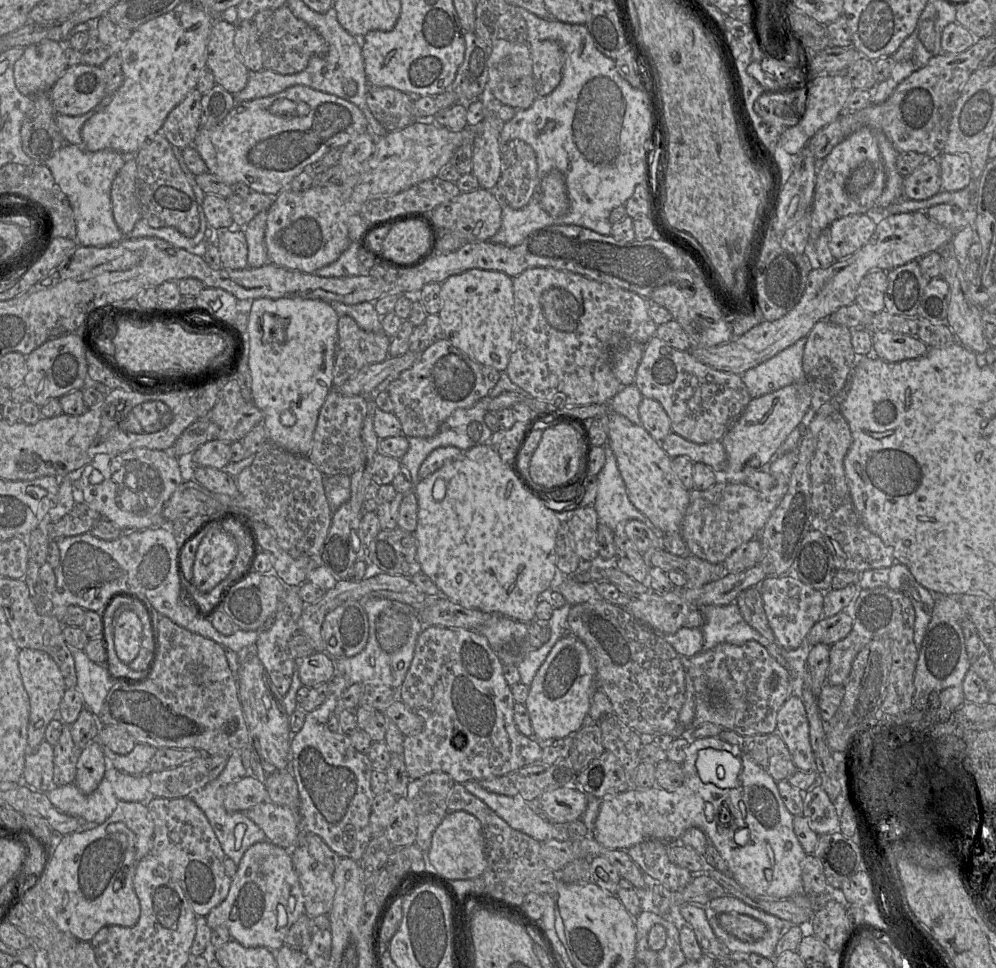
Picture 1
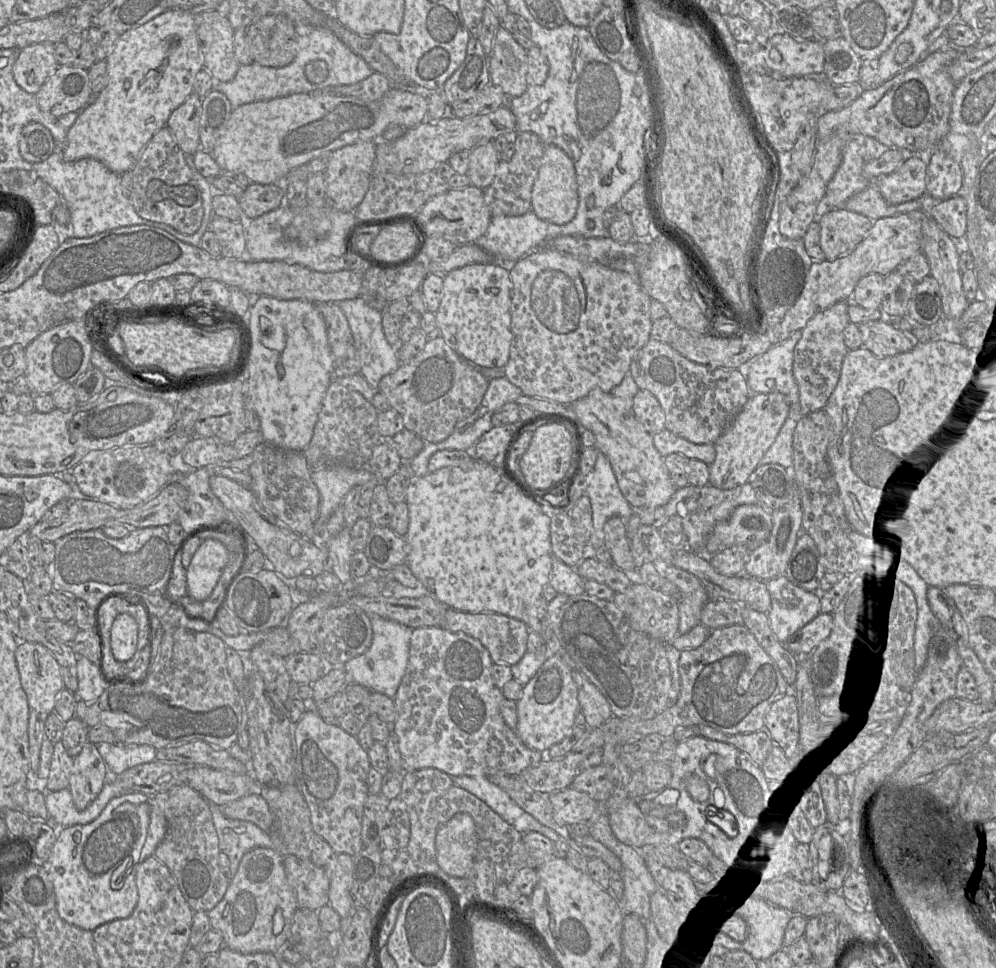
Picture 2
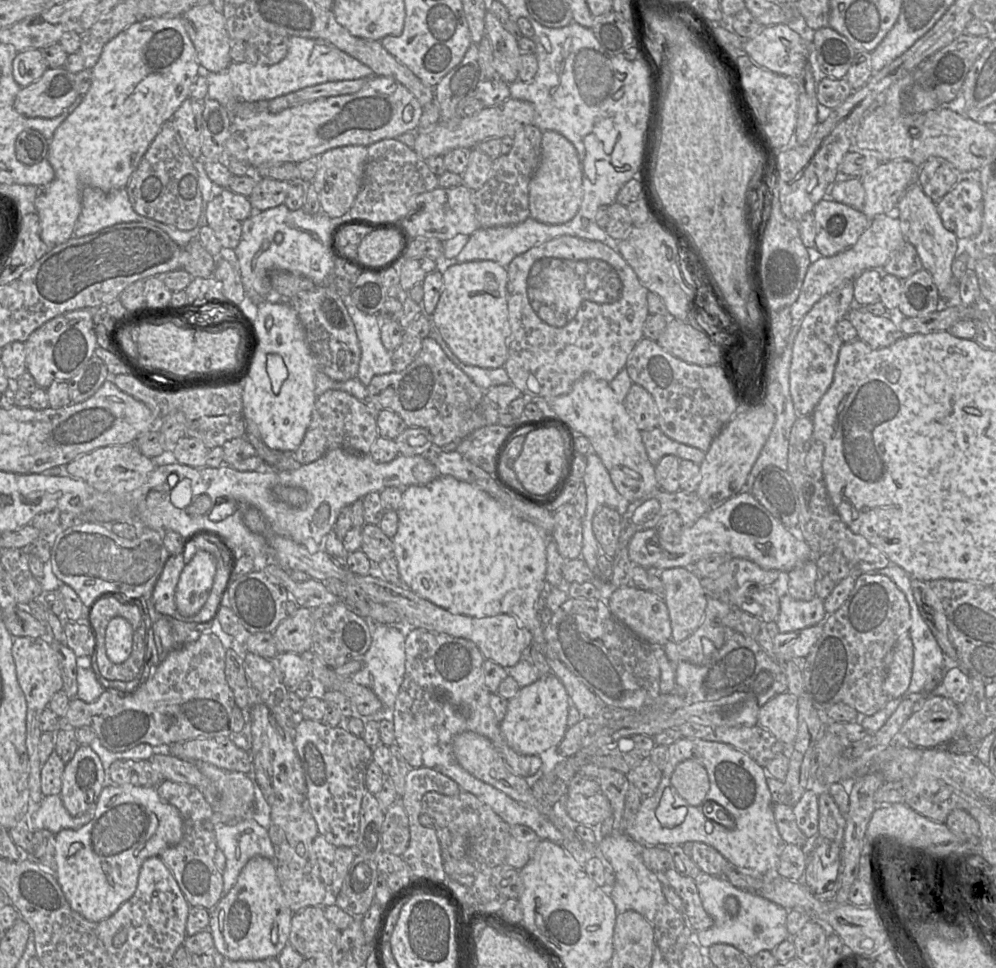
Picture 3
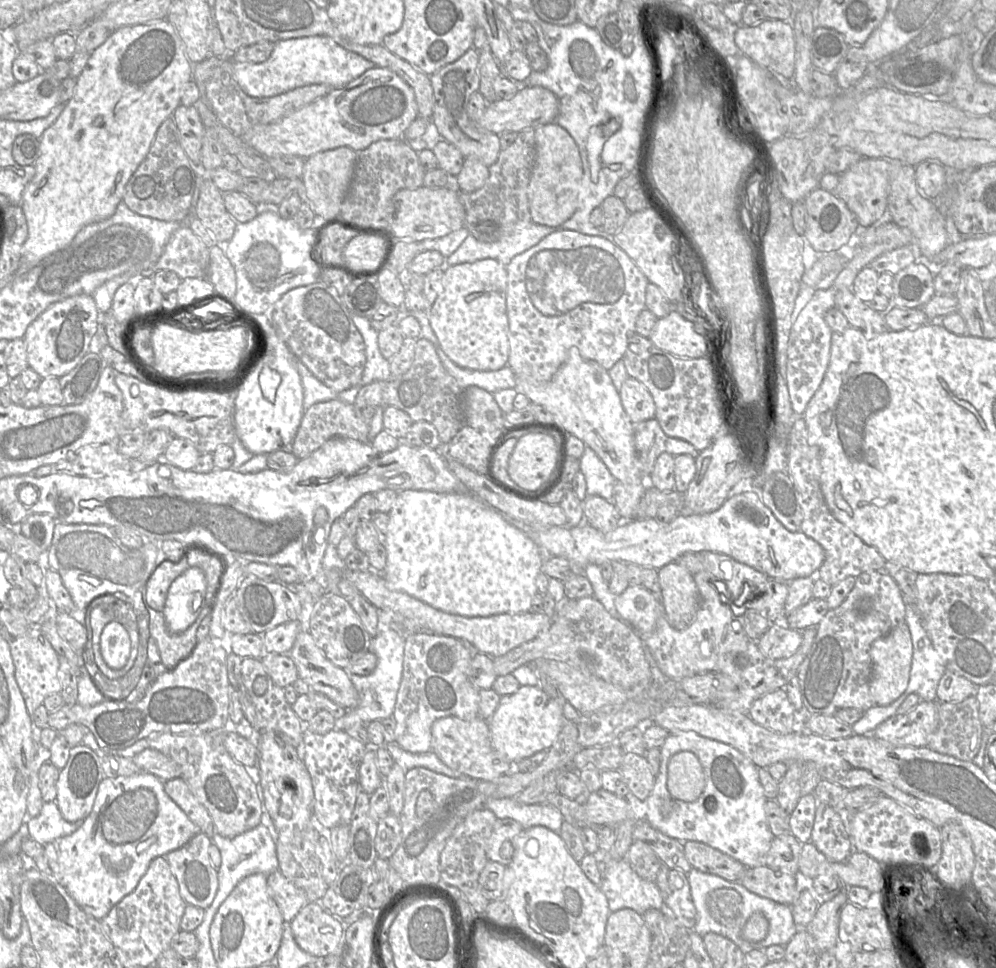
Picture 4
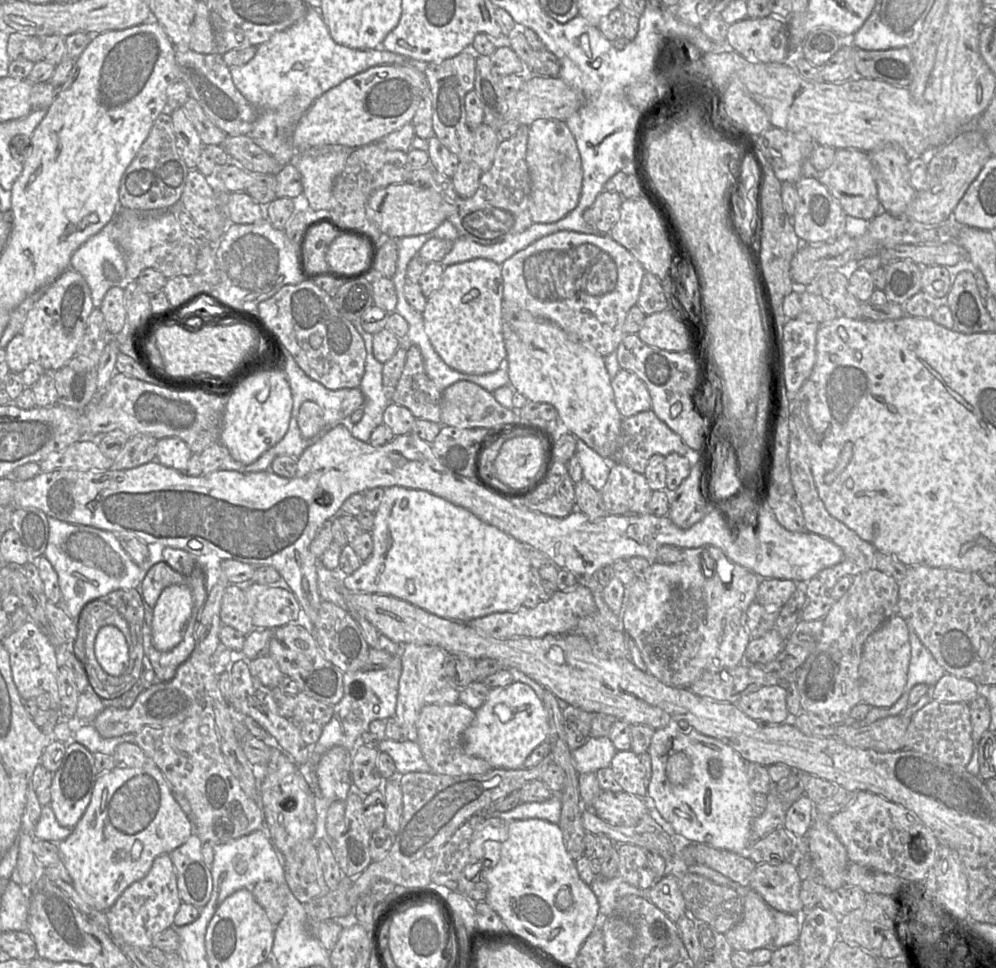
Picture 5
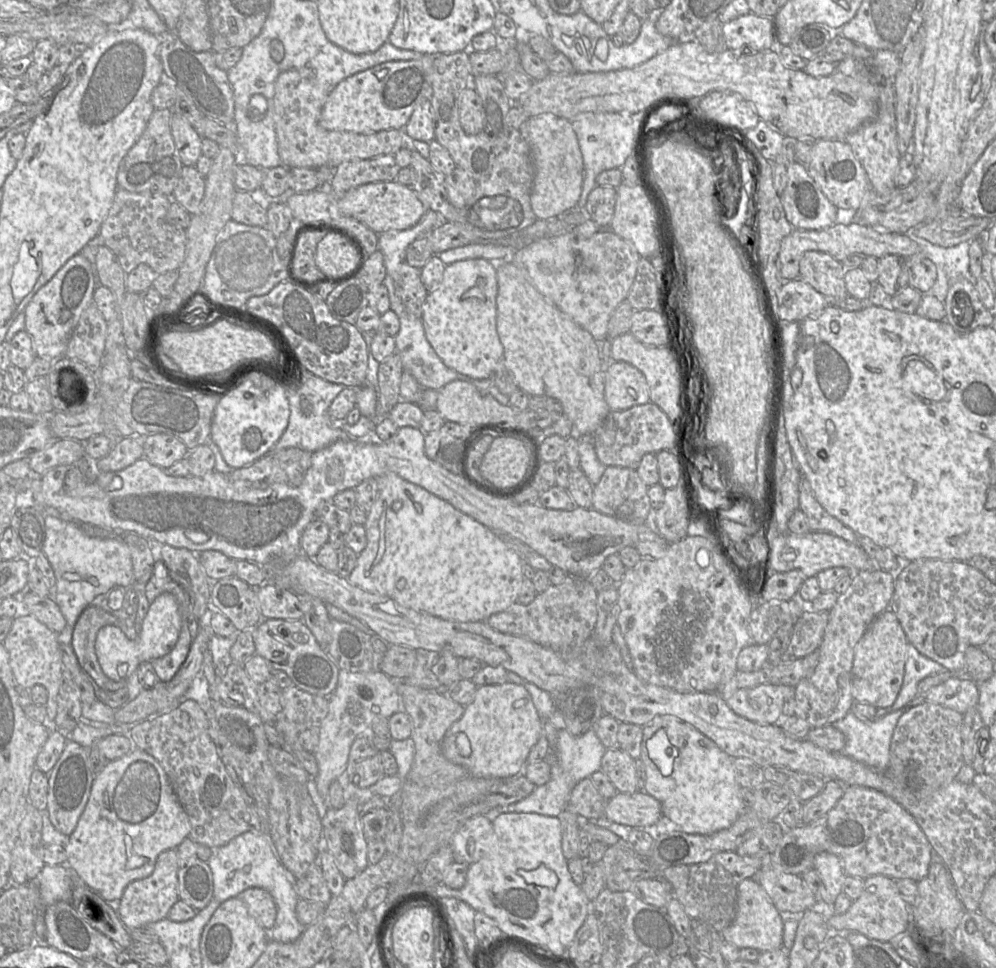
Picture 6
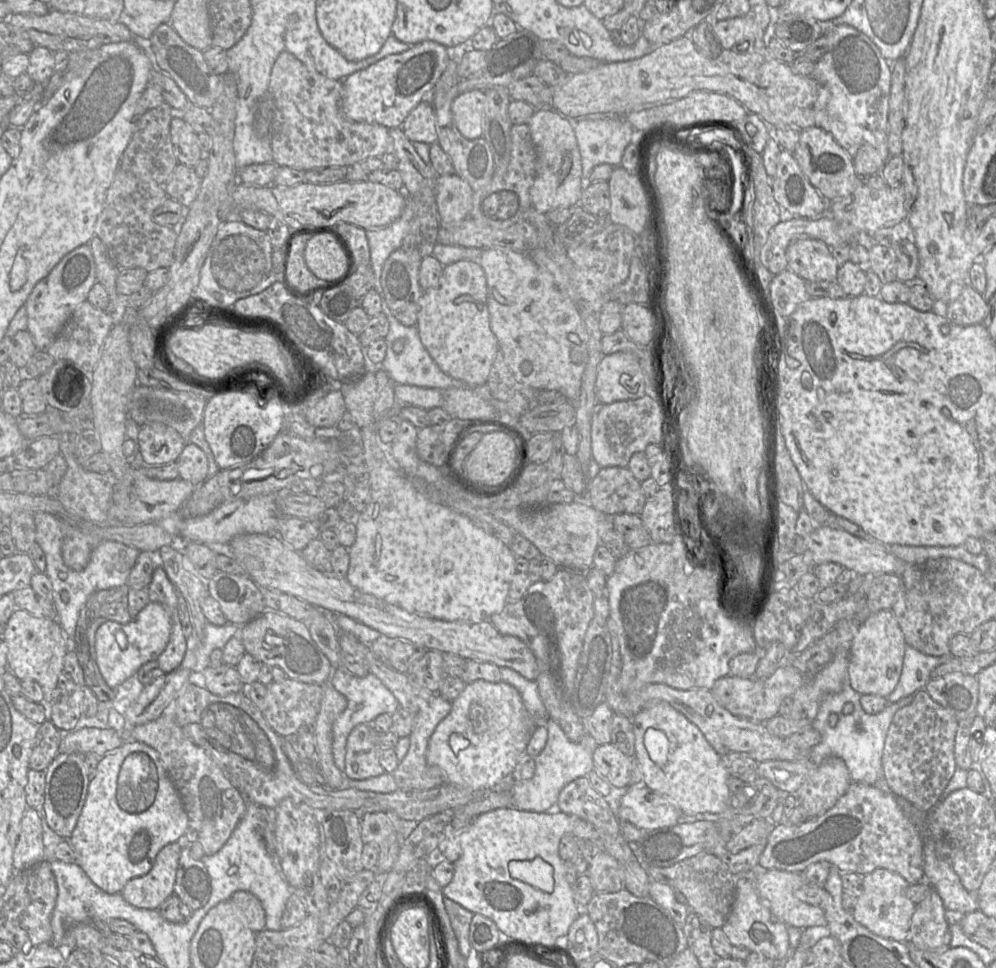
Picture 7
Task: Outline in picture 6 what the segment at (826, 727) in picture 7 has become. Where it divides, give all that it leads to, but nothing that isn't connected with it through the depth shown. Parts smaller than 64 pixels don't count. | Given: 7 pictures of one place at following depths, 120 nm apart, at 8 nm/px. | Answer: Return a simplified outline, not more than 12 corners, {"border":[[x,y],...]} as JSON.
{"border":[[916,695],[881,718],[852,711],[831,724],[846,738],[840,753],[880,772],[890,761],[899,718],[922,704]]}

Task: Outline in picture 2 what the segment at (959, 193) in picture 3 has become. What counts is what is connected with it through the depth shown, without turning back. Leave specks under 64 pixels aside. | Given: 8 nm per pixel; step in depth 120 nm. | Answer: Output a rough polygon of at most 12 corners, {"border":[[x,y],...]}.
{"border":[[961,196],[941,200],[929,215],[952,238],[966,234]]}

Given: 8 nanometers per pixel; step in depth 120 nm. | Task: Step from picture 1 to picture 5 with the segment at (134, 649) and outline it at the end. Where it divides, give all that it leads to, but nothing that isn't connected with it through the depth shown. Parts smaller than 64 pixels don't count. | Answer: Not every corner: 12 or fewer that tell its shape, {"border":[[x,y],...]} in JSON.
{"border":[[100,628],[95,656],[106,673],[122,675],[129,647],[121,630]]}

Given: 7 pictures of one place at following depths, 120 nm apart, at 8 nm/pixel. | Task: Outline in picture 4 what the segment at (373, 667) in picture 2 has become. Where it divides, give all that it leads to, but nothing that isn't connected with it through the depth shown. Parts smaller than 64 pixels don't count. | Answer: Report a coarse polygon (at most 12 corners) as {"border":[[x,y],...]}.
{"border":[[405,636],[371,639],[377,665],[348,674],[359,703],[335,728],[391,718],[403,673]]}

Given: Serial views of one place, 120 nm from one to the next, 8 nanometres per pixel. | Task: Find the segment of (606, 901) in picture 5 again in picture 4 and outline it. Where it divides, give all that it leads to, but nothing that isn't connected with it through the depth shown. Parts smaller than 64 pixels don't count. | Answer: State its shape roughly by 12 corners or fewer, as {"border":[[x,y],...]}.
{"border":[[601,849],[599,888],[611,912],[666,910],[656,883],[642,879],[625,858]]}

